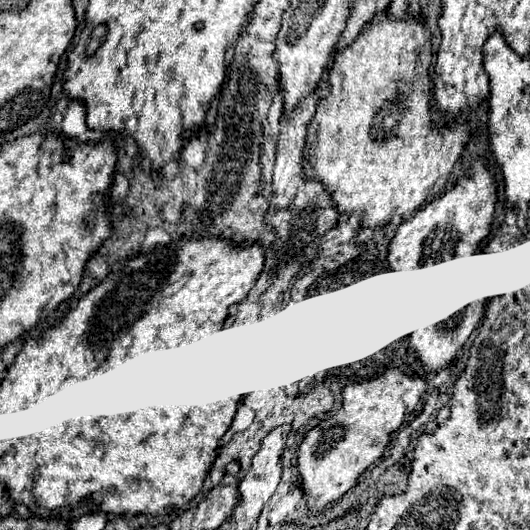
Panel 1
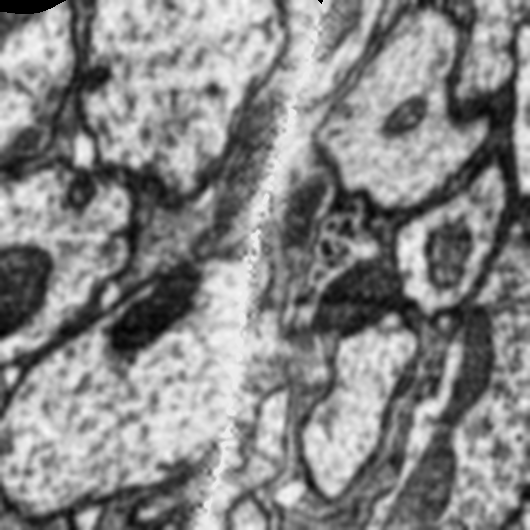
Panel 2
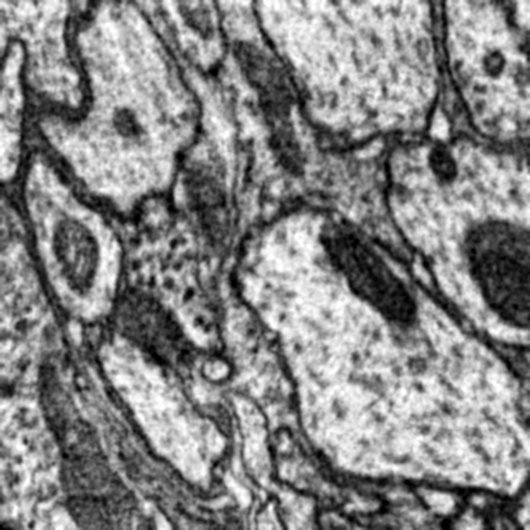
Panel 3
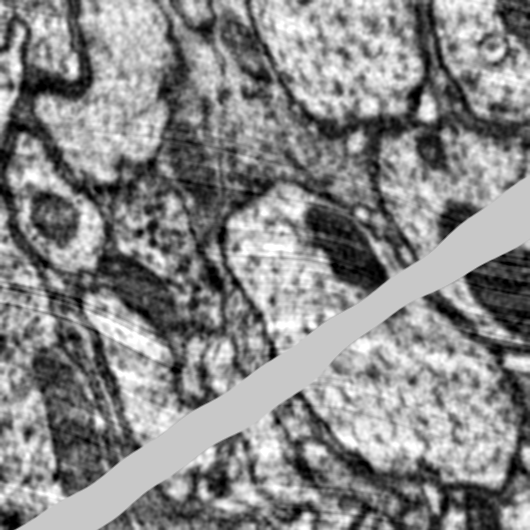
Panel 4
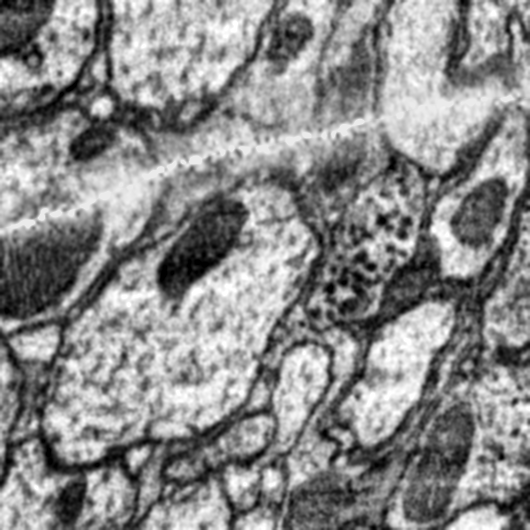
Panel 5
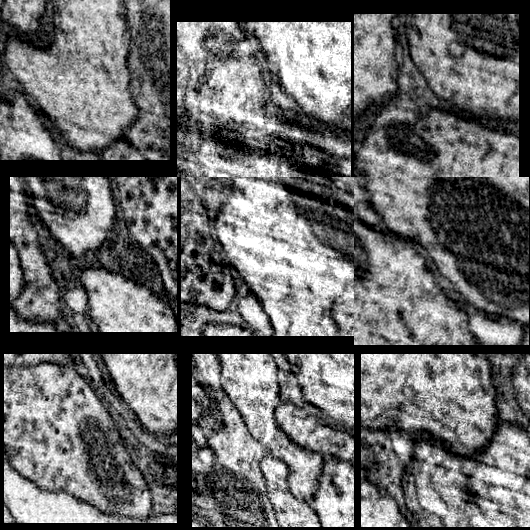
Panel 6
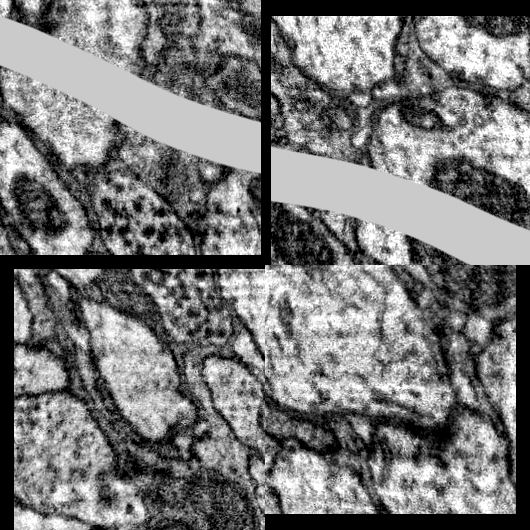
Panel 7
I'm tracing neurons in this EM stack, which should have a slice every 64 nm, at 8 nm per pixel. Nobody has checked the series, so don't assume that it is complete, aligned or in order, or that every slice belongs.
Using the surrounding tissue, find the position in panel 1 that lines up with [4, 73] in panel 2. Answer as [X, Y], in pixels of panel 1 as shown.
[8, 44]

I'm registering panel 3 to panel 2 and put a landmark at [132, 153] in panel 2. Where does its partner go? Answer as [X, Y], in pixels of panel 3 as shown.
[398, 125]

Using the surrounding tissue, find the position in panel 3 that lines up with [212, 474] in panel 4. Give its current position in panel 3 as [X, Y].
[218, 451]

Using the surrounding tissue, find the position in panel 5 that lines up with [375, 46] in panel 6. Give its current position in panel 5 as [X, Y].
[134, 34]

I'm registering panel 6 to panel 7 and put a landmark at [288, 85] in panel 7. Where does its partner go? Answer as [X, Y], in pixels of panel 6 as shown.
[271, 102]

